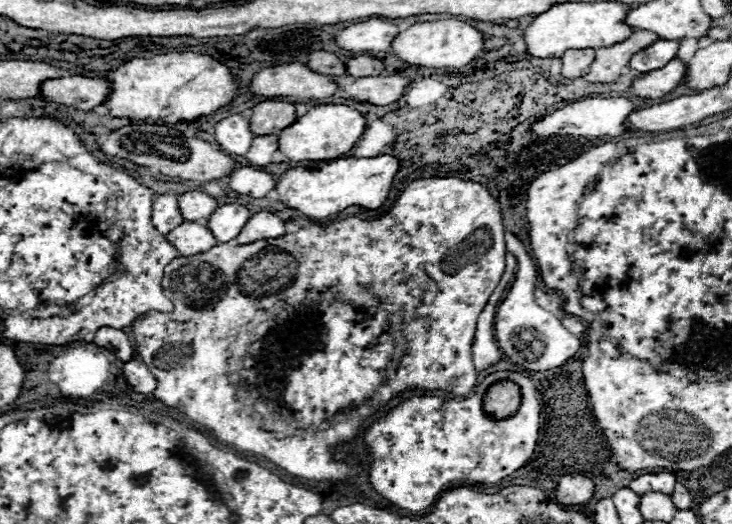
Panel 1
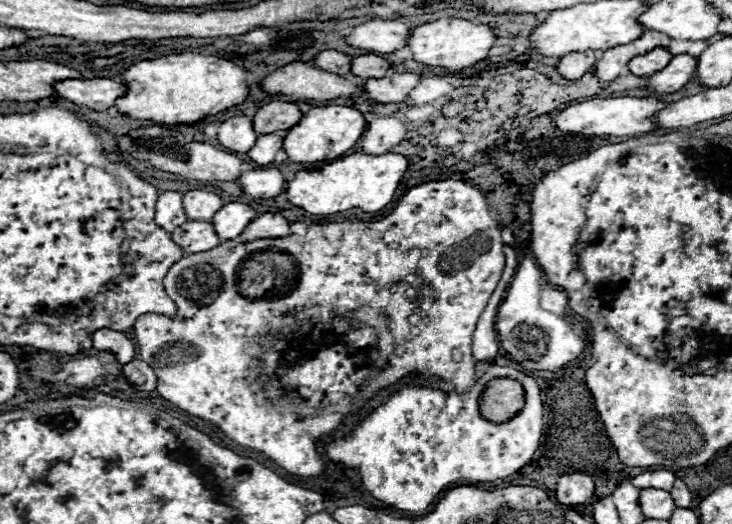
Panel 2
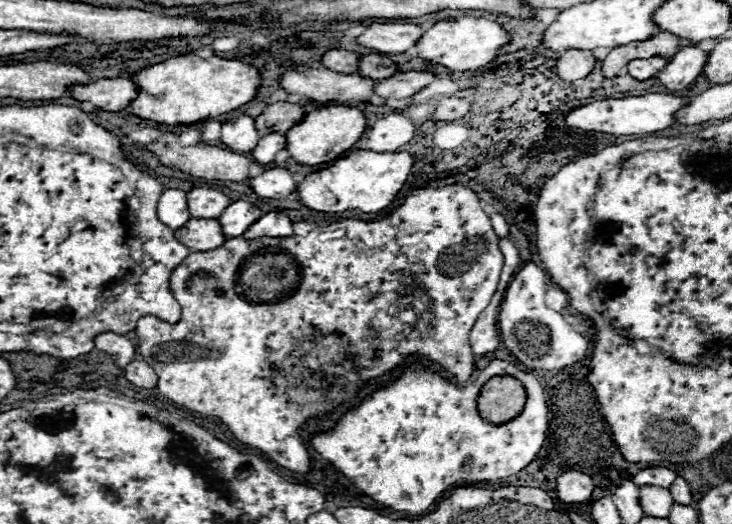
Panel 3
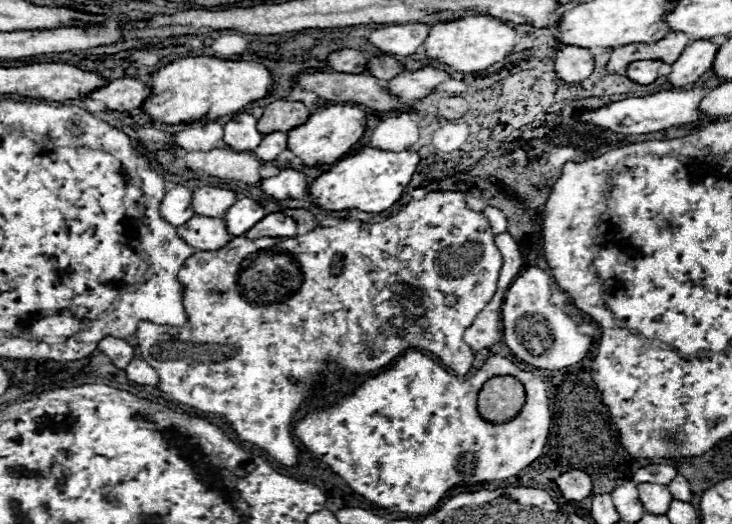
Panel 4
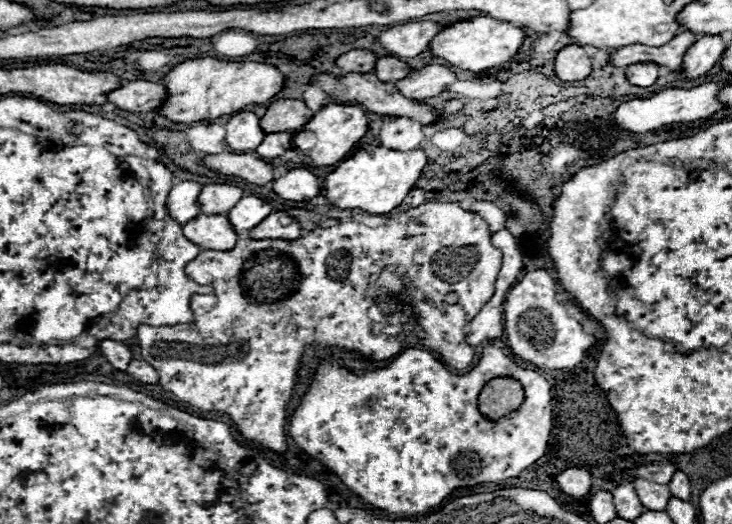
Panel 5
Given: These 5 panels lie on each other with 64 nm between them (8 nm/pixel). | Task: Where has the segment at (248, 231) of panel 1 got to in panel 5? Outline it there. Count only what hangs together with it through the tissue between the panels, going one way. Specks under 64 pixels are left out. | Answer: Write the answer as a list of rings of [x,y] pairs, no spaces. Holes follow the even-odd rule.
[[[274,212],[266,222],[260,222],[250,230],[250,238],[266,240],[266,238],[280,238],[280,240],[296,240],[300,236],[300,224],[288,216],[286,212]]]

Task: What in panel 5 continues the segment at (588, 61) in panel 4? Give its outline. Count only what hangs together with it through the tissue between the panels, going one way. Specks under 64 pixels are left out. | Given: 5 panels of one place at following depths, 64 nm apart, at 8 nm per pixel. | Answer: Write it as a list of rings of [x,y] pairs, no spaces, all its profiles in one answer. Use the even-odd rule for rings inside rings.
[[[568,44],[556,54],[554,72],[564,82],[584,80],[592,72],[592,60],[582,46]]]

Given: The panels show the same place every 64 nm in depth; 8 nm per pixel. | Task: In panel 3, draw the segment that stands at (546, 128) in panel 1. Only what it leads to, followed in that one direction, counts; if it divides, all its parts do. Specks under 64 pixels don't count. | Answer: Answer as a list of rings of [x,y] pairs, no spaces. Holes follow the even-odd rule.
[[[646,94],[632,98],[610,98],[592,102],[580,108],[570,110],[564,116],[564,124],[572,128],[580,128],[586,132],[610,132],[610,134],[648,134],[656,130],[664,130],[672,126],[672,114],[684,106],[688,98],[676,98],[672,94]]]

